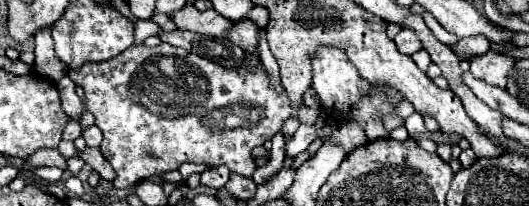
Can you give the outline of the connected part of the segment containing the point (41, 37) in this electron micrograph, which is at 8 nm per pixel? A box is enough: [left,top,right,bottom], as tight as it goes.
[35,28,65,80]

